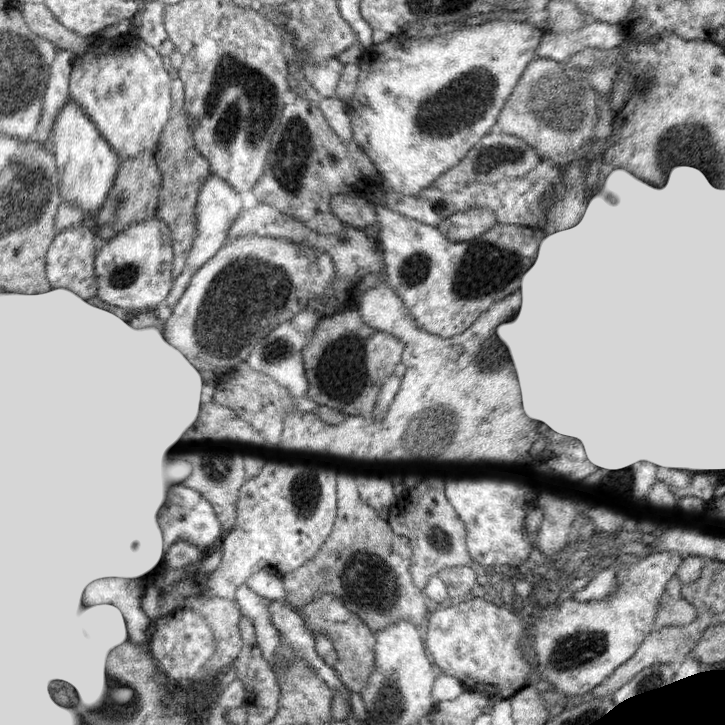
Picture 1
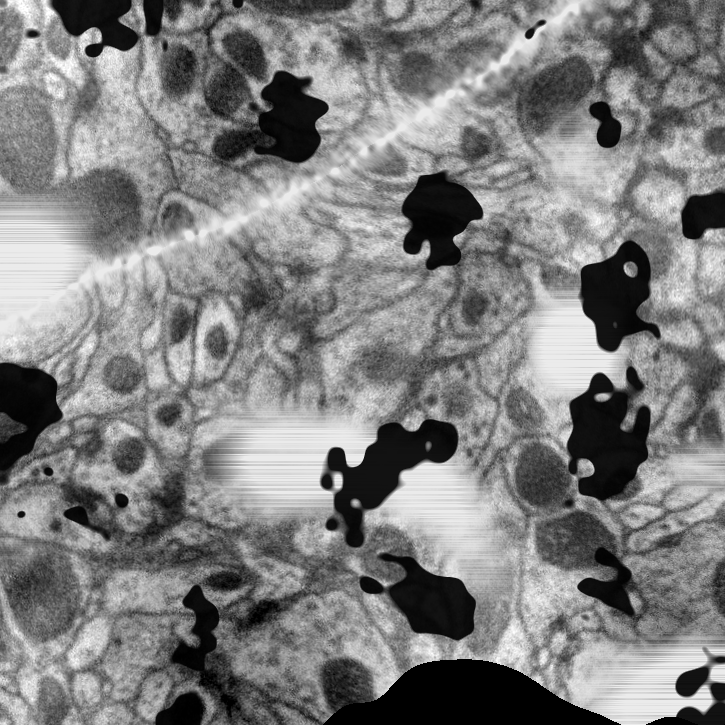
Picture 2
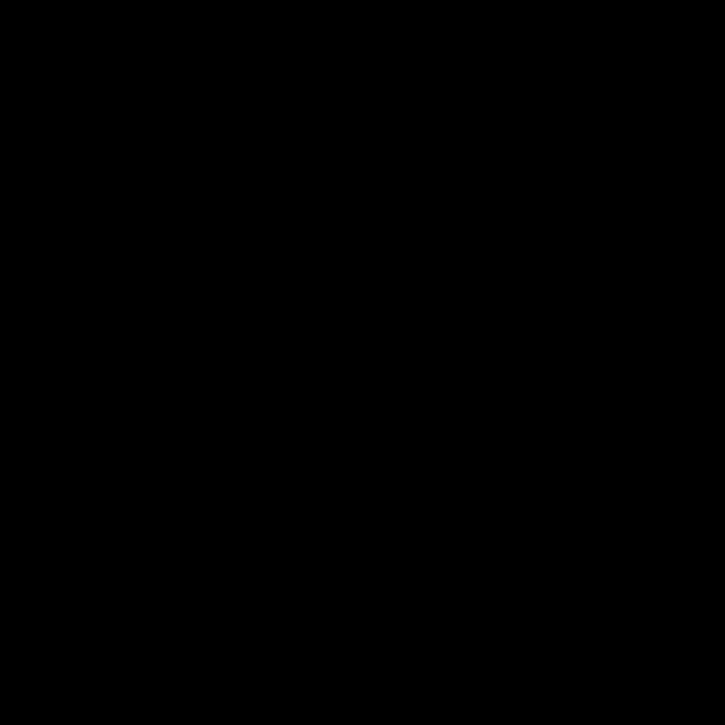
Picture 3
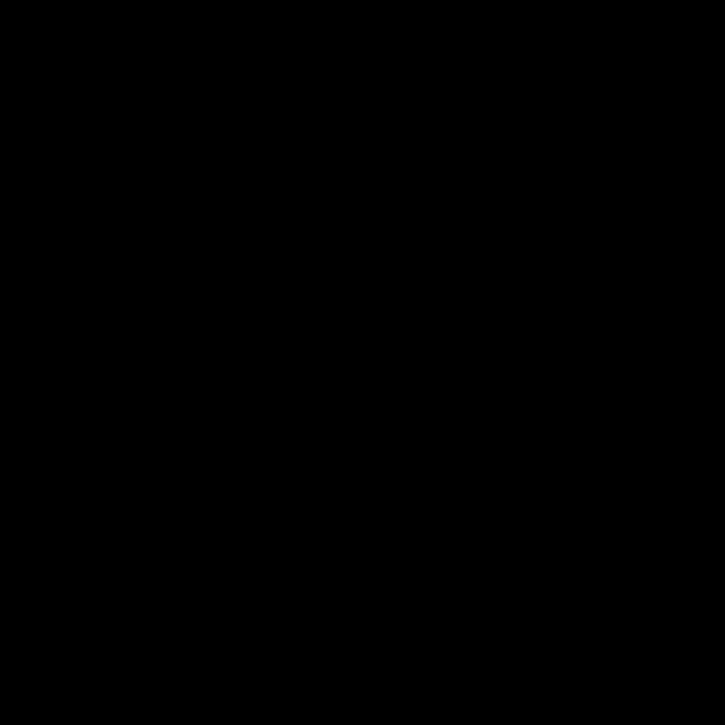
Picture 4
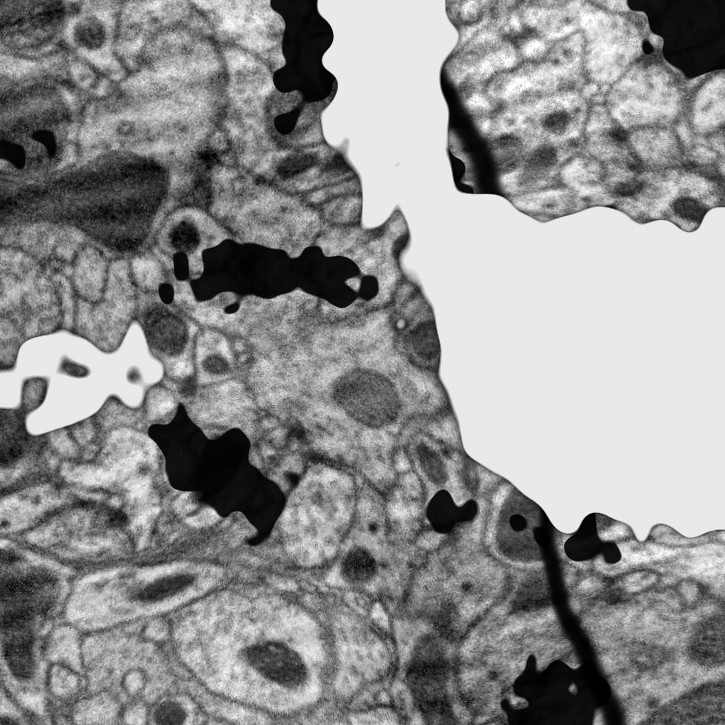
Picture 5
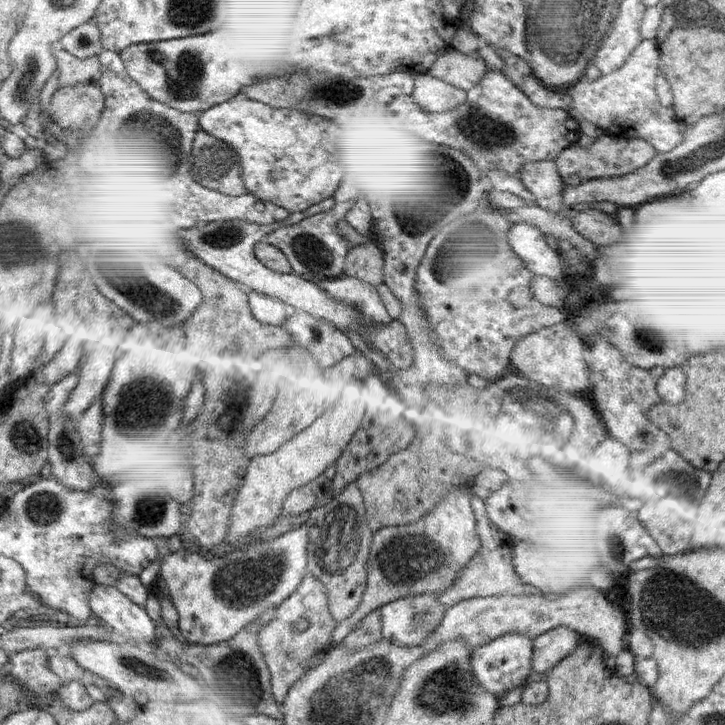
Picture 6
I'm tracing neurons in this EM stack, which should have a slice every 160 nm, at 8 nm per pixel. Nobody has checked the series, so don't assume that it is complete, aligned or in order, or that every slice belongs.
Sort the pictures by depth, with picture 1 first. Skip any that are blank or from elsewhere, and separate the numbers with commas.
1, 5, 2, 6

